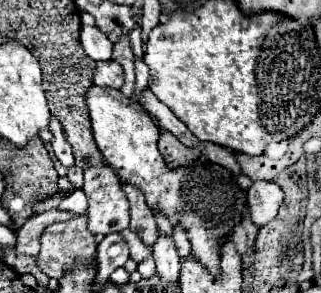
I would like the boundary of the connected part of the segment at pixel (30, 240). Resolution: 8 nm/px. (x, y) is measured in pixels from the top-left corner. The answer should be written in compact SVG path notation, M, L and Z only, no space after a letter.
M48 210L44 214L32 216L20 230L16 230L16 250L24 256L36 256L40 250L40 236L54 222L64 222L74 214L62 210Z

